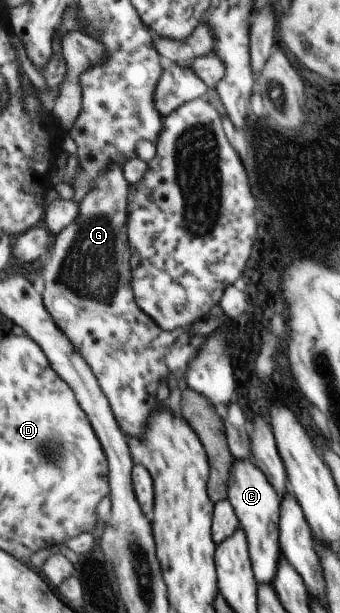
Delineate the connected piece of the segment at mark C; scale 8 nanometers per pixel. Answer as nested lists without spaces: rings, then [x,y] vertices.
[[[235,458],[233,468],[230,469],[226,500],[231,504],[240,528],[246,534],[255,581],[270,585],[277,575],[280,559],[278,532],[281,520],[281,497],[279,493],[253,461]]]

